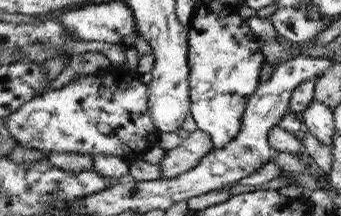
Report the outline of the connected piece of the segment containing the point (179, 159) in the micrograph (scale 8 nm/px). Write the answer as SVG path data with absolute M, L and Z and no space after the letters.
M202 129L190 133L179 146L169 150L162 158L159 166L163 179L179 176L198 166L200 160L213 149L212 142L212 137Z

